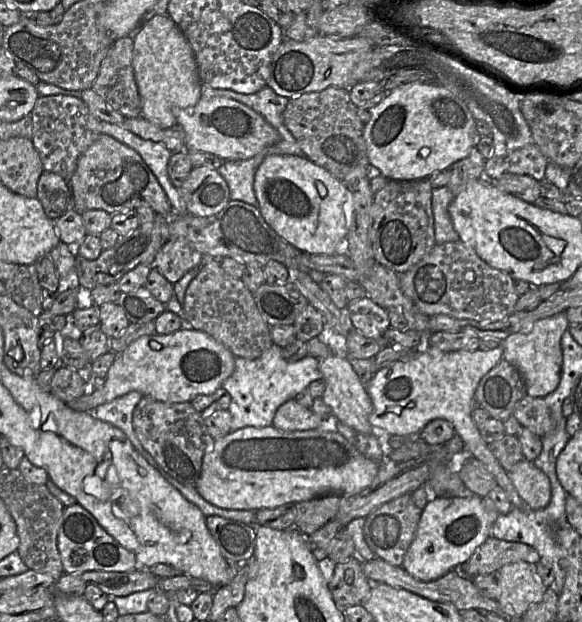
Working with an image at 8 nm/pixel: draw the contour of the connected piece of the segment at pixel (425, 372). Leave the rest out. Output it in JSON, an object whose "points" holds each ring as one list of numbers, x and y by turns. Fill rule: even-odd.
{"points":[[501,344,488,351,477,349,452,352,444,352,429,345,423,346,415,350,413,356,407,360,400,360,380,368,369,381,367,392,373,404,369,423,390,434,406,435,420,433,434,419,448,421,453,426,455,434,462,440,465,449,473,458,484,464,512,505,519,509,531,509,519,496,506,471,480,436,480,431,472,418,471,402,478,384,501,359,503,359]]}

